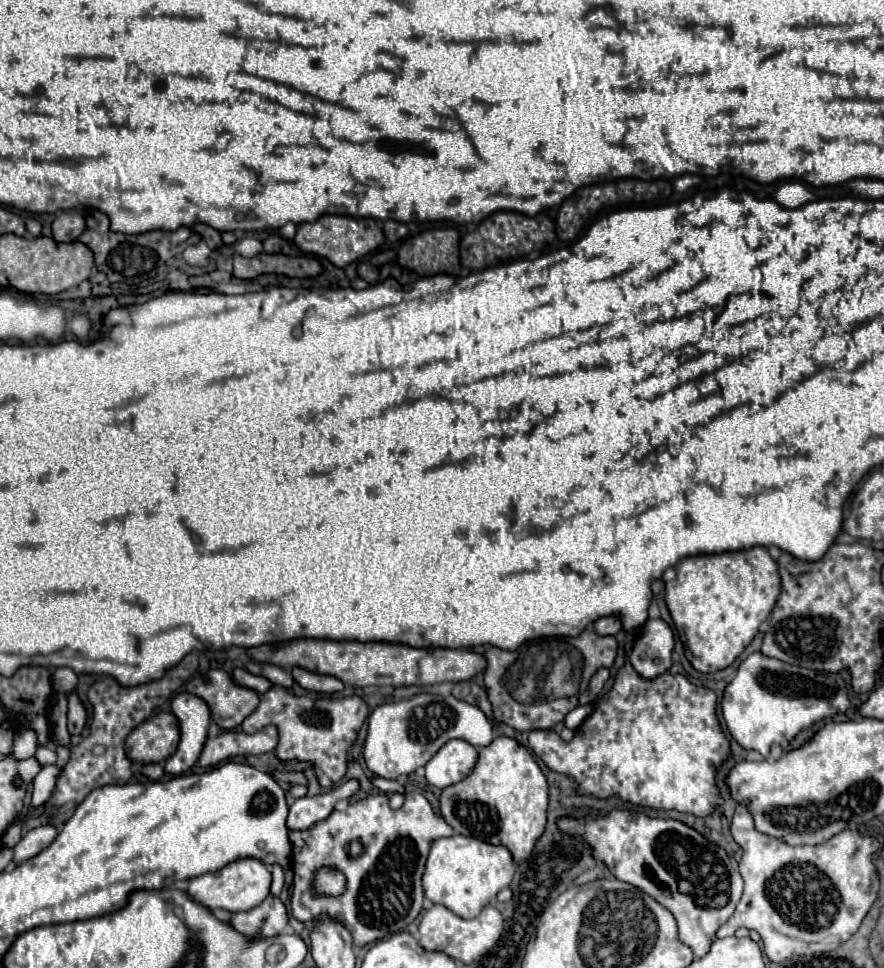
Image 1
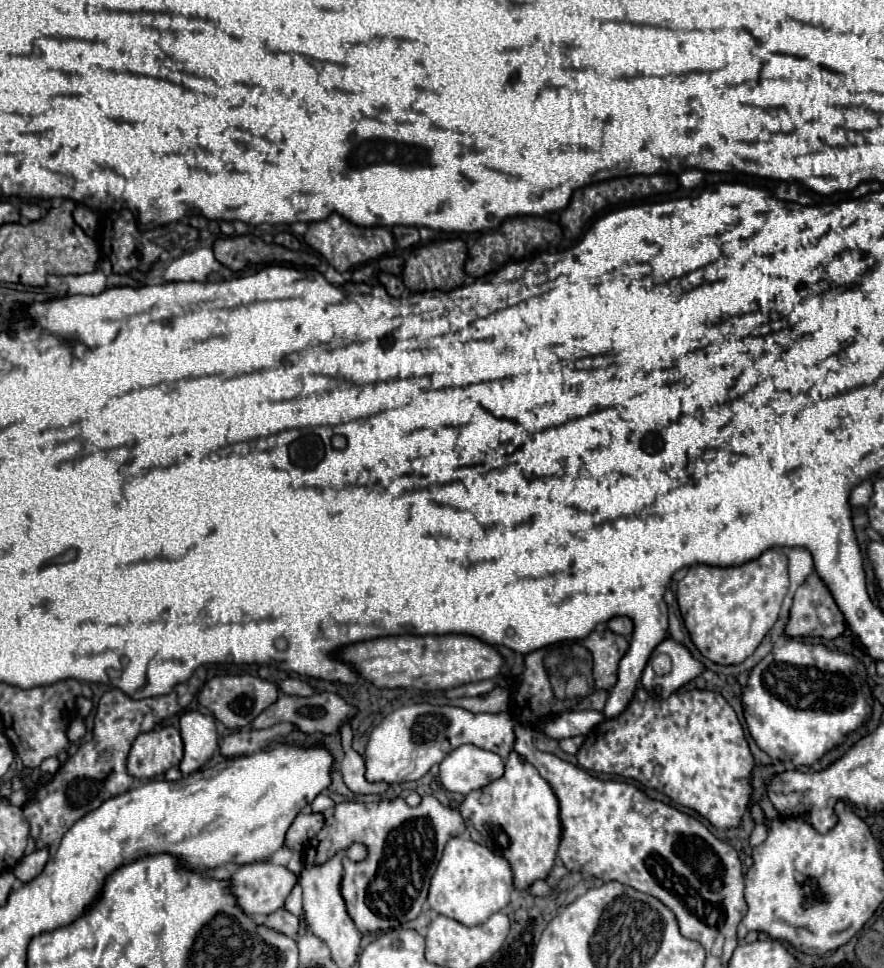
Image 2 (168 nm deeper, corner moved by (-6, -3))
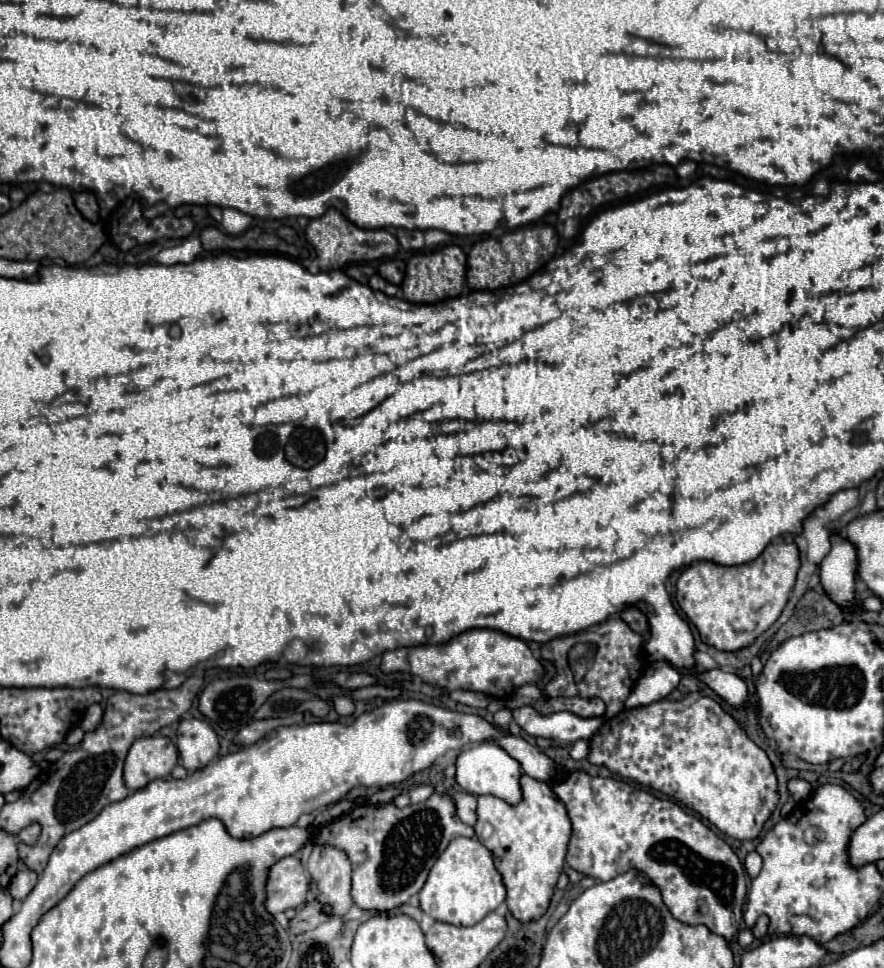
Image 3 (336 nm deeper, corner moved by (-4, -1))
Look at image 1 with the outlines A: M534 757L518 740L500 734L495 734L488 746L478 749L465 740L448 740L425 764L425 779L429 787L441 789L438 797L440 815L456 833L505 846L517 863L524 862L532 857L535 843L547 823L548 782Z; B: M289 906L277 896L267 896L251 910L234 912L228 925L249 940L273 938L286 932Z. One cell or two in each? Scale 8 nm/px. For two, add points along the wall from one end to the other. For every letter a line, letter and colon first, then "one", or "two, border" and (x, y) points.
A: two, border (478, 749), (477, 759), (470, 772), (460, 780), (441, 789)
B: one

